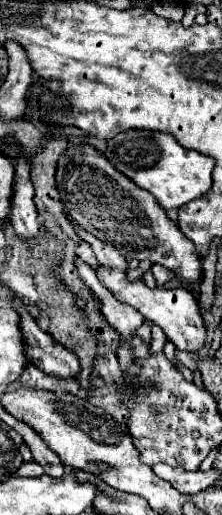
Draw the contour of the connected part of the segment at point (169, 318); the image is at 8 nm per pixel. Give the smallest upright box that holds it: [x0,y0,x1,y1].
[96,265,206,351]

